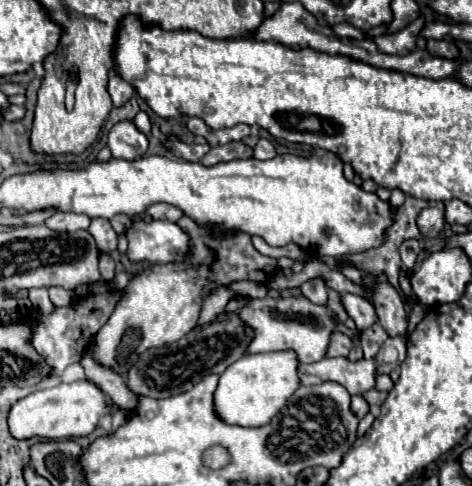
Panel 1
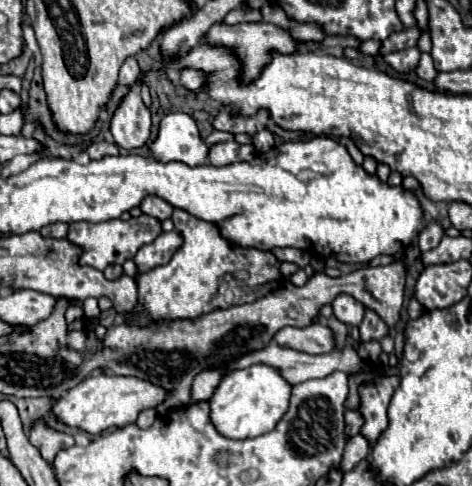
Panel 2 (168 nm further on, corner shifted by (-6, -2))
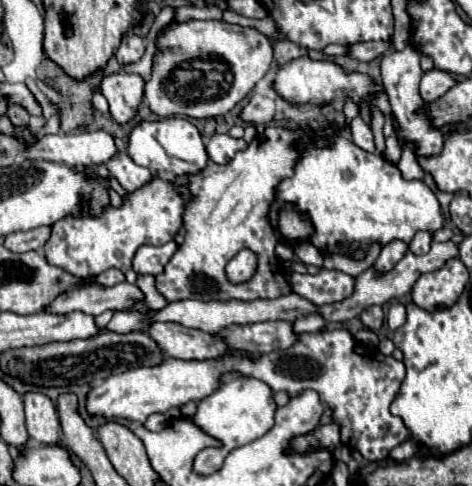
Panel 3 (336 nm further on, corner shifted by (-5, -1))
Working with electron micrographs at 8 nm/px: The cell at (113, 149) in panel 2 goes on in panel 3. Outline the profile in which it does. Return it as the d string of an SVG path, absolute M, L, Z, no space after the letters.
M83 131L83 133L59 133L45 135L29 151L27 159L55 161L67 167L85 167L107 163L117 153L113 137L105 131Z

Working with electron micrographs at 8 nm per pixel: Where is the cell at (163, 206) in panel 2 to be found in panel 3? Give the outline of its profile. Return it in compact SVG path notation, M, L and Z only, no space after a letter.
M117 153L109 163L107 163L111 175L127 189L127 191L135 191L141 185L149 183L153 173L137 163L133 163L127 153Z

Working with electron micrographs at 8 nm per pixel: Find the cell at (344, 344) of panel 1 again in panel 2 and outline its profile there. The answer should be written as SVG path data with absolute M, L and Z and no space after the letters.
M310 324L306 328L282 328L276 336L276 342L280 346L302 350L308 354L326 354L336 350L336 336L334 332L324 324Z

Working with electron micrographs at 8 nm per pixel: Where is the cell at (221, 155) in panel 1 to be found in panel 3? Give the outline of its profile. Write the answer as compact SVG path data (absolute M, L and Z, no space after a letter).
M213 135L207 143L207 155L213 163L229 163L237 151L245 149L245 139L233 139L231 135Z

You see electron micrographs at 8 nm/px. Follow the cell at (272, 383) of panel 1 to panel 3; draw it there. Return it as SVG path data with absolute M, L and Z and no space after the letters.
M233 375L213 395L199 401L197 413L191 419L207 435L221 441L227 451L233 451L241 445L247 445L263 437L273 427L273 415L275 415L273 391L263 381L257 381L253 377Z

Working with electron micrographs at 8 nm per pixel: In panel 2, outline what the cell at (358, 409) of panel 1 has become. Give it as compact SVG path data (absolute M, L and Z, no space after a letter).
M348 410L346 412L346 434L348 436L358 434L362 424L364 424L364 416L360 414L360 410Z

